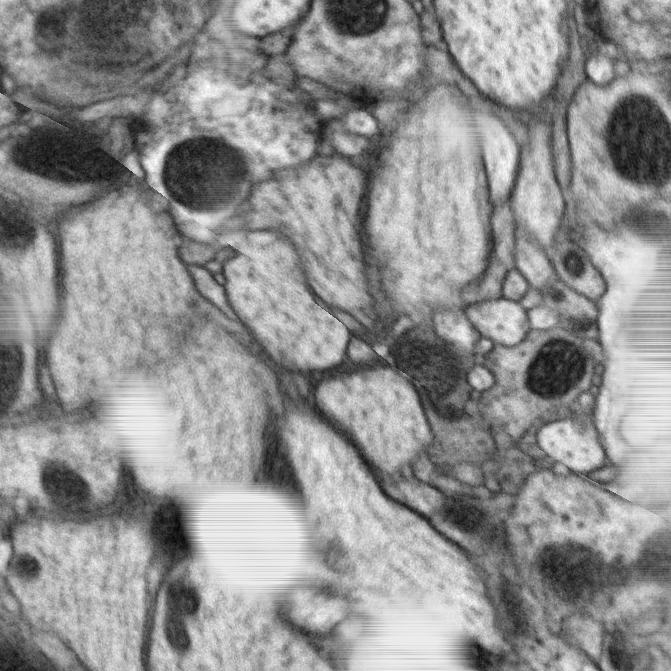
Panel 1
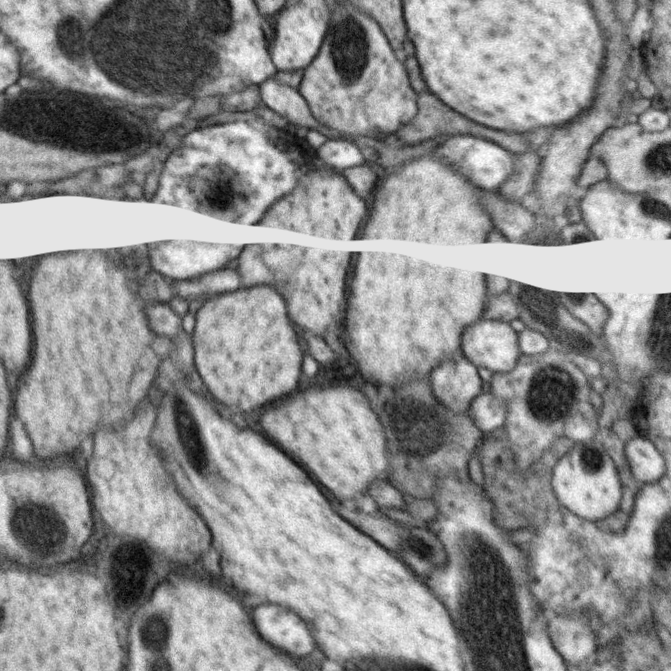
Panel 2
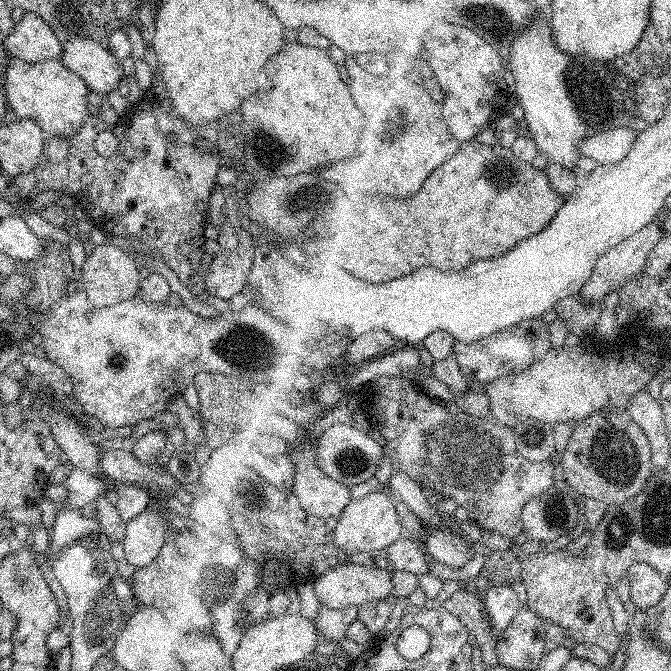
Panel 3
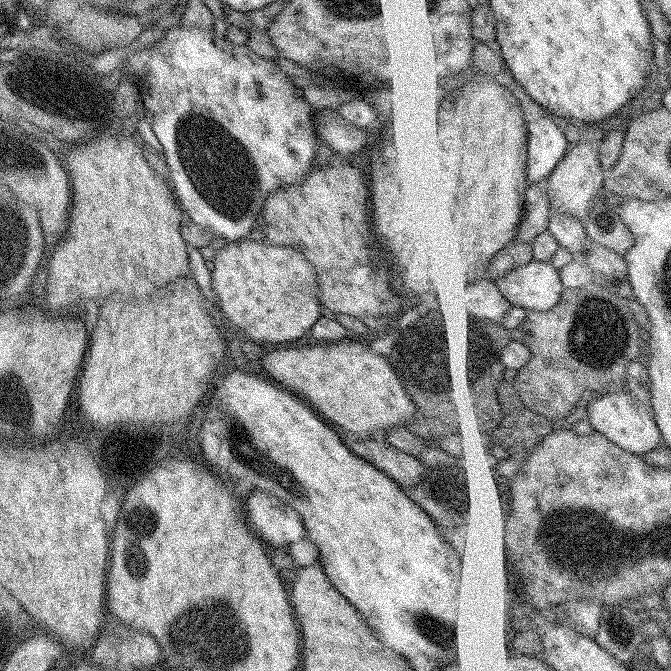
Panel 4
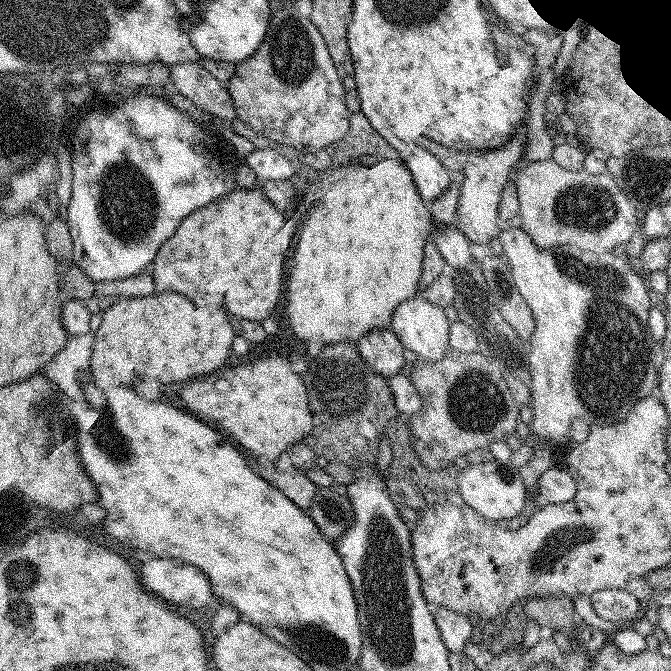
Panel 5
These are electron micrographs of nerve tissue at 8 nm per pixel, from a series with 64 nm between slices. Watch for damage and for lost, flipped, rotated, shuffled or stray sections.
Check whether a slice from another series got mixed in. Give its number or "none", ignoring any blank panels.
3

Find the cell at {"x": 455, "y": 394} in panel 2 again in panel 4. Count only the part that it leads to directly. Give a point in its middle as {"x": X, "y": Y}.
{"x": 481, "y": 296}

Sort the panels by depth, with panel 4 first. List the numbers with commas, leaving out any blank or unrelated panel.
4, 1, 5, 2

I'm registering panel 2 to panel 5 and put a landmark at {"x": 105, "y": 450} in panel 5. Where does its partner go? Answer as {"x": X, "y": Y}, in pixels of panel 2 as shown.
{"x": 208, "y": 484}

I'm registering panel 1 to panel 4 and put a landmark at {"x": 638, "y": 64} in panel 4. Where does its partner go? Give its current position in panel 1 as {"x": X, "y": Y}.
{"x": 562, "y": 31}

